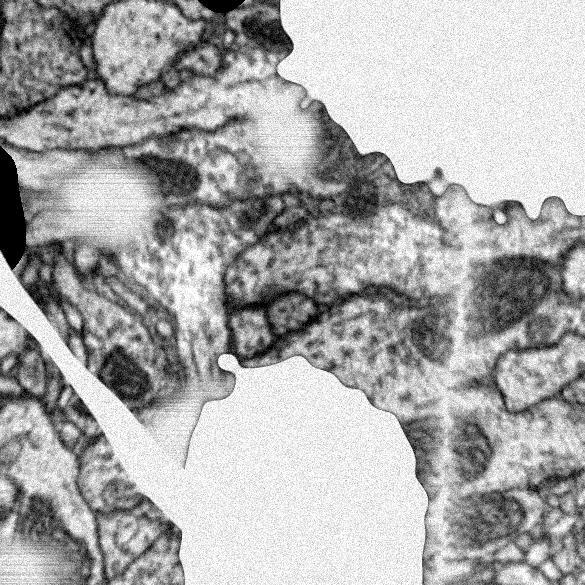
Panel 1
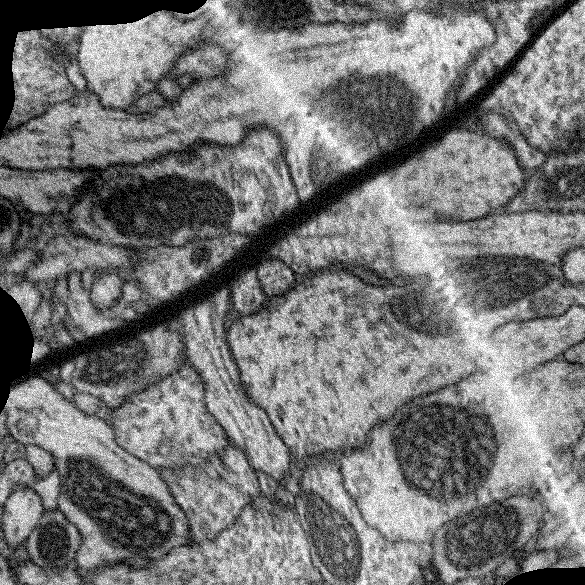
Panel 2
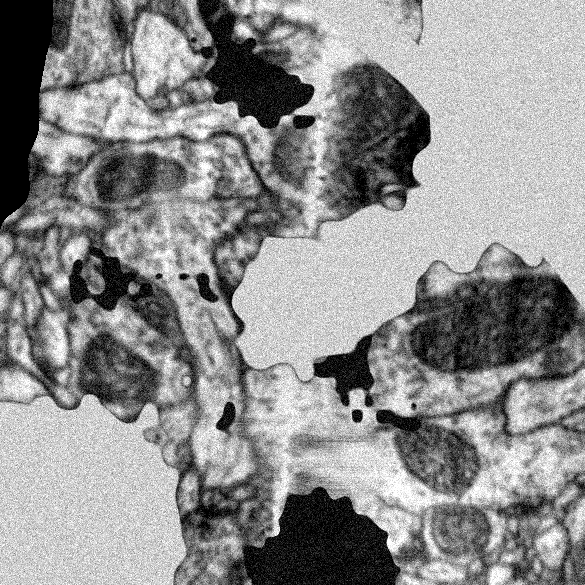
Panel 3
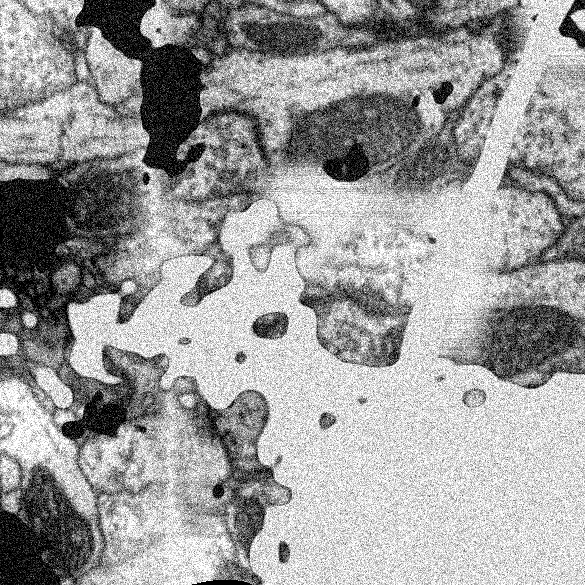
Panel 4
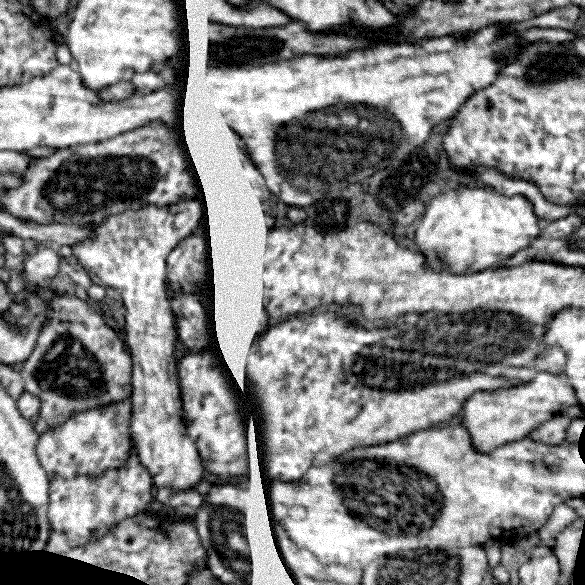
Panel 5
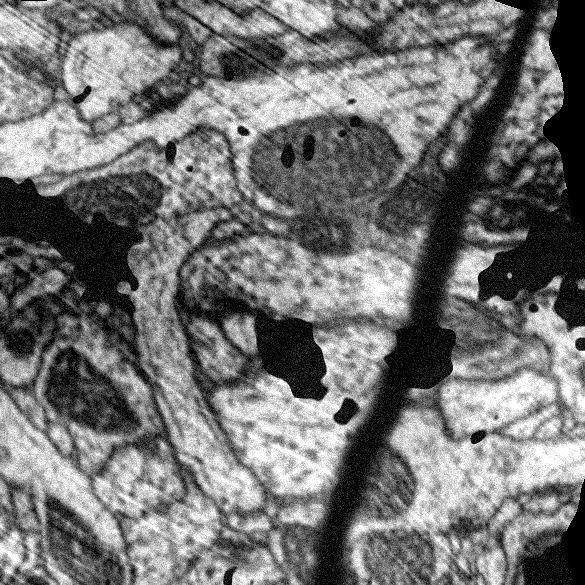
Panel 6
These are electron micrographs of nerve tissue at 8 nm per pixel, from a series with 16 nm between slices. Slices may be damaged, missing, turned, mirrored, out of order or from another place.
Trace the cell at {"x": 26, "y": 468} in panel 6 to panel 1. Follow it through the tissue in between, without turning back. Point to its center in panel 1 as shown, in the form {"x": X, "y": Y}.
{"x": 56, "y": 542}

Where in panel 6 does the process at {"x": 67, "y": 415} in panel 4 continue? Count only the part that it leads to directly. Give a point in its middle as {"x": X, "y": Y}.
{"x": 63, "y": 440}

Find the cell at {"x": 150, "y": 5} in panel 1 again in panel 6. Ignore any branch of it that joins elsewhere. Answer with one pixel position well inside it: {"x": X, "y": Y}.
{"x": 104, "y": 71}

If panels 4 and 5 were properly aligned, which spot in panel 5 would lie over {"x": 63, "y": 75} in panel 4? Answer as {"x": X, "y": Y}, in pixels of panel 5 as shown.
{"x": 42, "y": 61}

